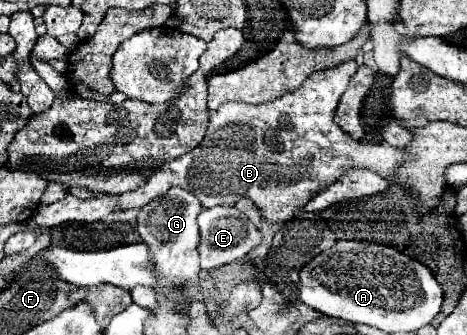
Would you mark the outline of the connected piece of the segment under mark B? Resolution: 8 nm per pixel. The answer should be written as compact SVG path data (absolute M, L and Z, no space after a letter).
M349 60L335 68L317 70L299 90L287 92L265 104L221 104L209 116L209 128L203 142L191 152L165 162L139 190L119 196L93 196L87 200L67 194L59 202L37 206L33 220L43 228L65 222L97 222L117 210L143 208L171 186L179 186L195 194L205 208L219 204L233 206L239 198L247 196L259 206L267 224L279 226L303 210L319 190L335 184L347 170L369 168L381 178L393 180L403 162L411 158L409 152L389 144L359 142L335 124L337 102L349 88L349 80L357 68L359 64Z

